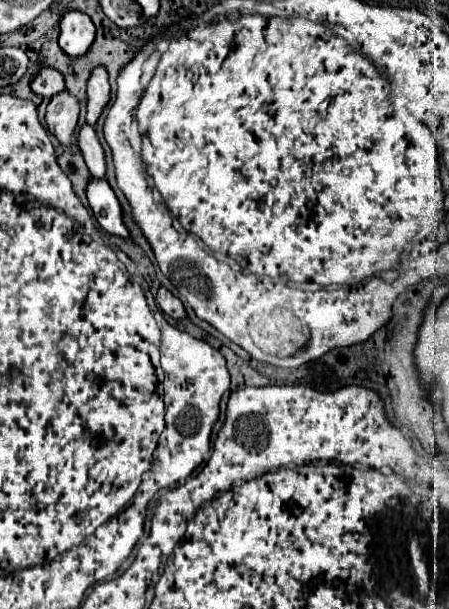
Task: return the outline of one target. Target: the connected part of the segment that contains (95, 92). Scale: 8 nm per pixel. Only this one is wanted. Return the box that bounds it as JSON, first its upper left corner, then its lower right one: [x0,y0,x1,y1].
[87,67,109,125]

